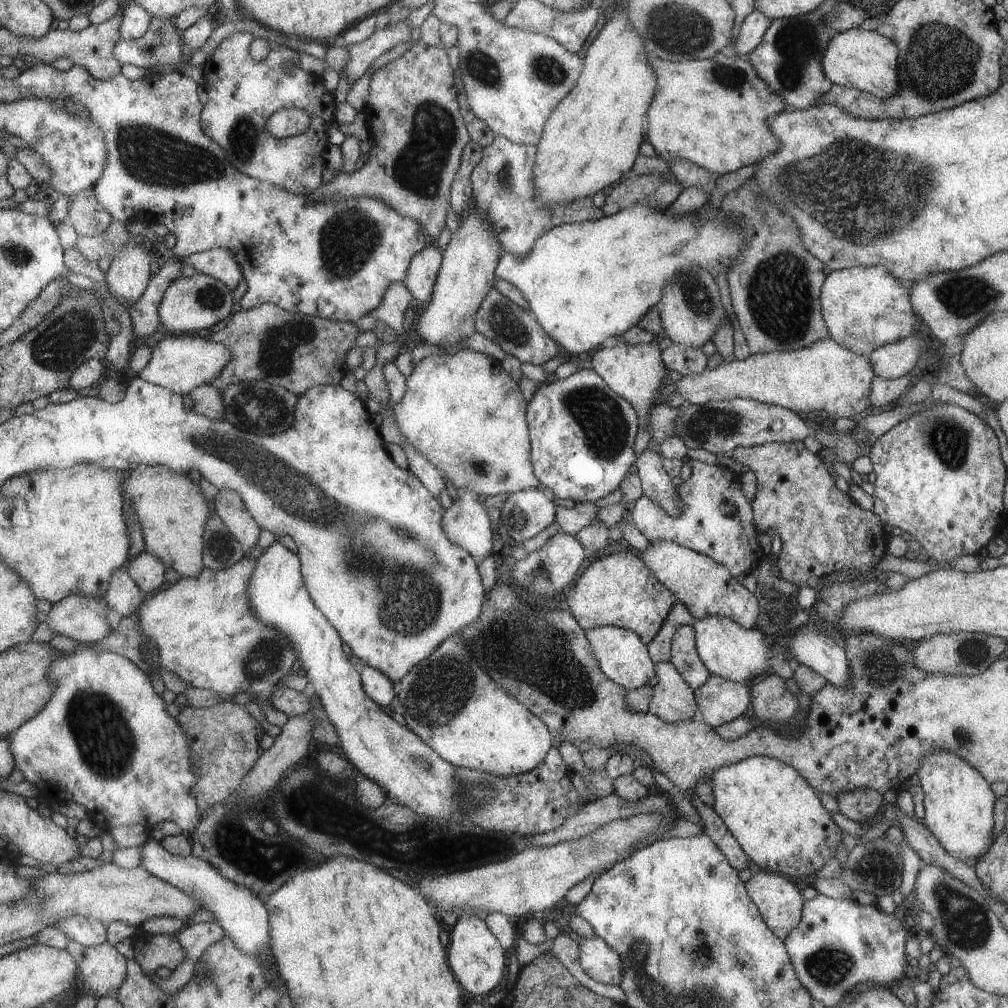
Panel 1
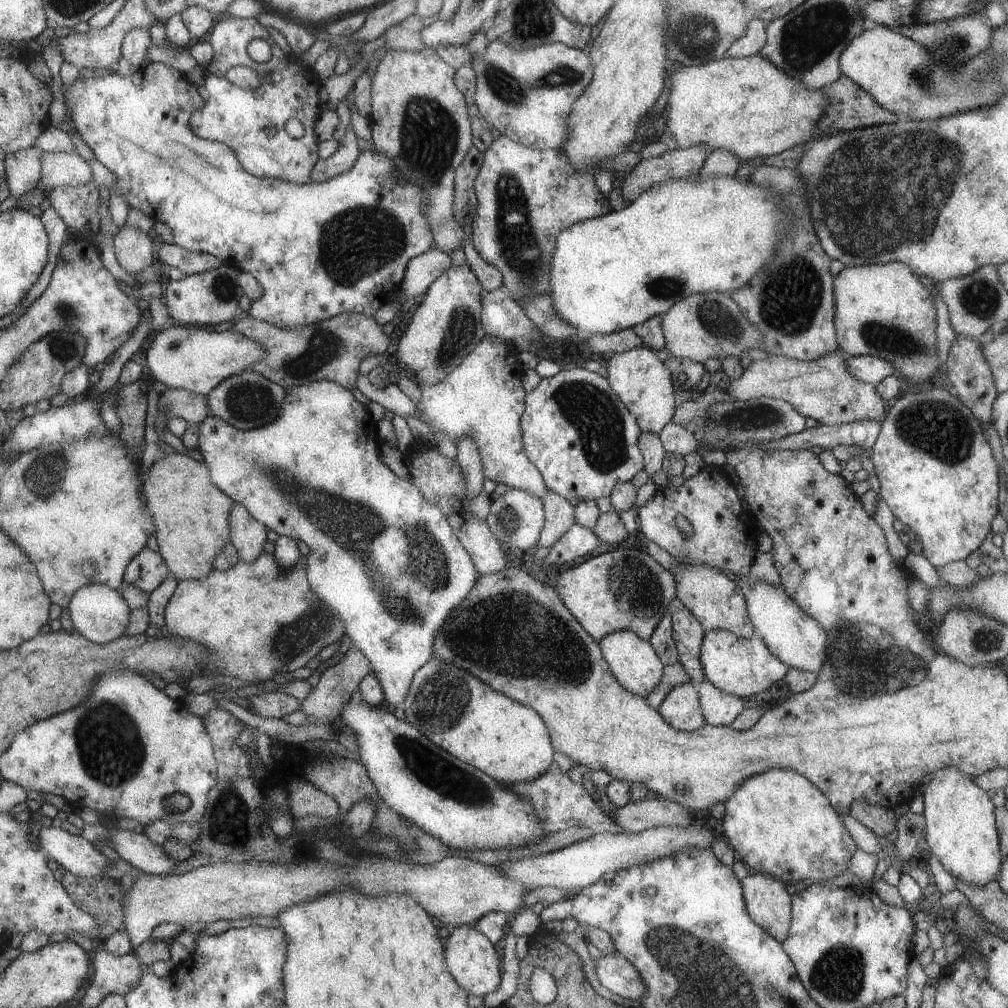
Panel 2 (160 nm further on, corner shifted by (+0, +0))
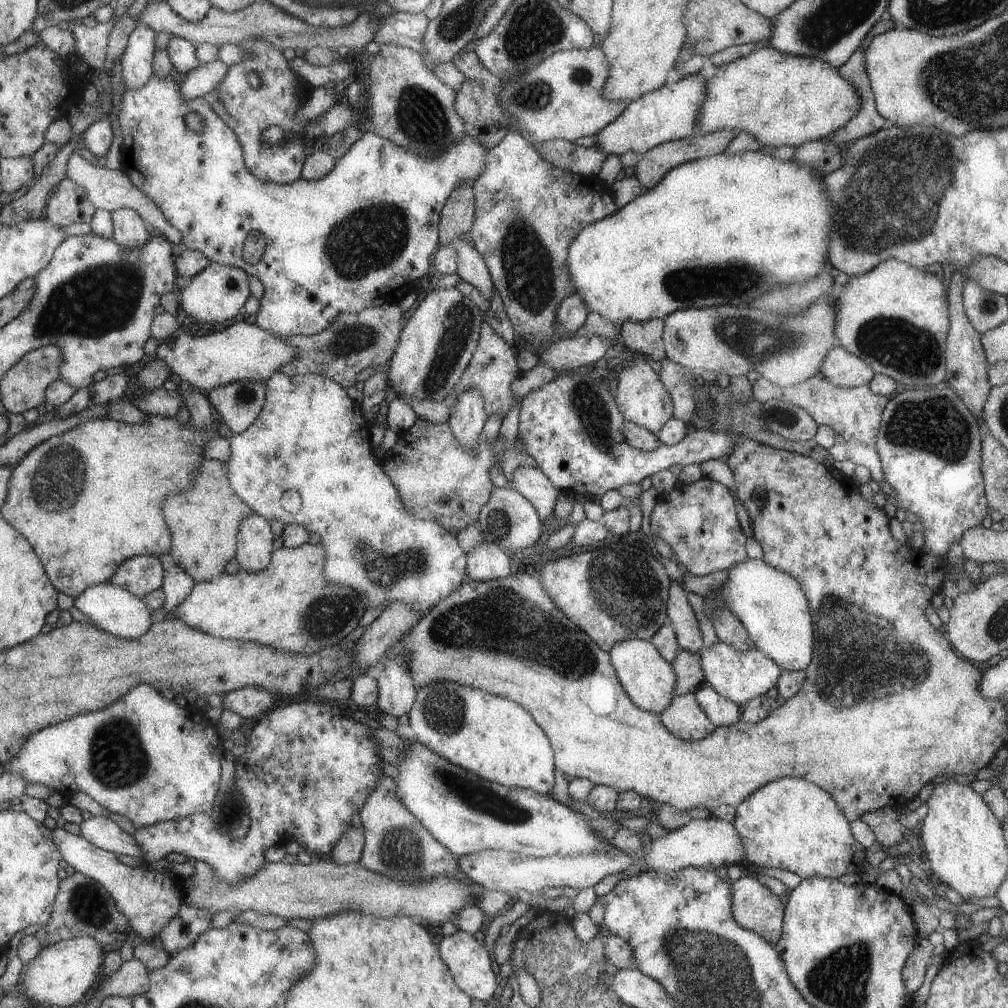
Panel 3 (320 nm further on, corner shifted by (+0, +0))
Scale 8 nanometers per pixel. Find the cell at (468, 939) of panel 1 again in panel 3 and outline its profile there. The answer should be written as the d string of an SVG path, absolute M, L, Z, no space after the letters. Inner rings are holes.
M457 929L450 936L441 939L438 951L442 961L449 967L454 983L467 995L471 995L471 998L477 1001L479 1005L482 1005L497 994L495 990L497 988L497 980L495 980L495 974L491 970L489 952L487 952L487 948L483 948L483 944L474 935Z

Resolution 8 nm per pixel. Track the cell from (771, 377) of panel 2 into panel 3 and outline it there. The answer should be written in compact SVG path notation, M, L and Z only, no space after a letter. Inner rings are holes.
M819 371L803 382L786 387L777 386L760 376L752 385L752 398L760 403L777 399L802 408L811 415L811 418L817 424L829 426L843 440L861 443L868 447L873 447L875 444L875 436L878 436L877 428L881 428L879 422L882 422L882 412L887 404L886 396L873 394L867 385L856 387L833 386L823 378Z

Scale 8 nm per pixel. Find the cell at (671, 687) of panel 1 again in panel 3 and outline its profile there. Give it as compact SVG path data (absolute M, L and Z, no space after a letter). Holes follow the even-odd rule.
M694 693L675 695L660 718L672 735L684 741L701 741L713 732L711 721L698 705Z

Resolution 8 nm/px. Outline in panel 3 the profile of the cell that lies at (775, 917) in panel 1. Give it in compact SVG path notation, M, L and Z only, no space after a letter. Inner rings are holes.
M739 877L730 884L732 917L772 946L782 936L783 905L757 878Z

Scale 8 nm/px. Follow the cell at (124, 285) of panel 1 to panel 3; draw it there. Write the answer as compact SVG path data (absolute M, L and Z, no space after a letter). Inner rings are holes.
M130 208L117 209L113 216L113 237L124 249L143 246L149 234L143 226L143 219Z

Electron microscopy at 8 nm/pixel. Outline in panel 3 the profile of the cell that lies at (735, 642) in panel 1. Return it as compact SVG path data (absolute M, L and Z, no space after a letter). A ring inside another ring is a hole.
M717 642L705 651L701 650L700 658L705 683L710 684L722 697L738 705L764 695L769 688L776 686L782 673L778 663L755 648L750 651L738 651L729 645Z

